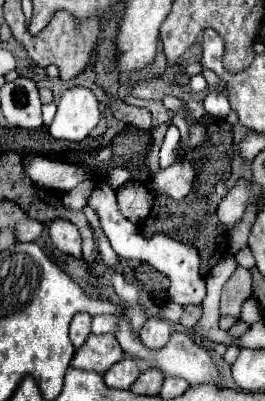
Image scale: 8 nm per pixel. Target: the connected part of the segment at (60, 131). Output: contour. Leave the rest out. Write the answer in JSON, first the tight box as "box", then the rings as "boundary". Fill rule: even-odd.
{"box":[47,86,99,140],"boundary":[[[83,86],[67,88],[57,104],[57,114],[47,132],[57,140],[83,140],[99,122],[99,102]]]}

